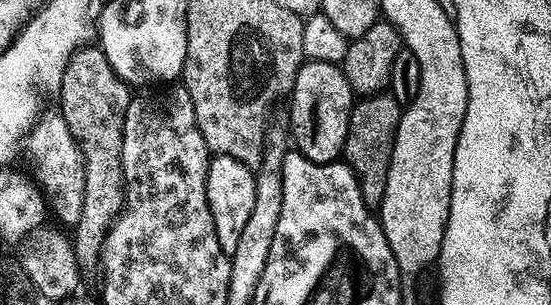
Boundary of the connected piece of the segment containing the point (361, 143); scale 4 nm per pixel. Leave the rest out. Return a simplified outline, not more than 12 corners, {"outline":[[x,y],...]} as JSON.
{"outline":[[389,91],[350,115],[345,163],[381,209],[403,105]]}

